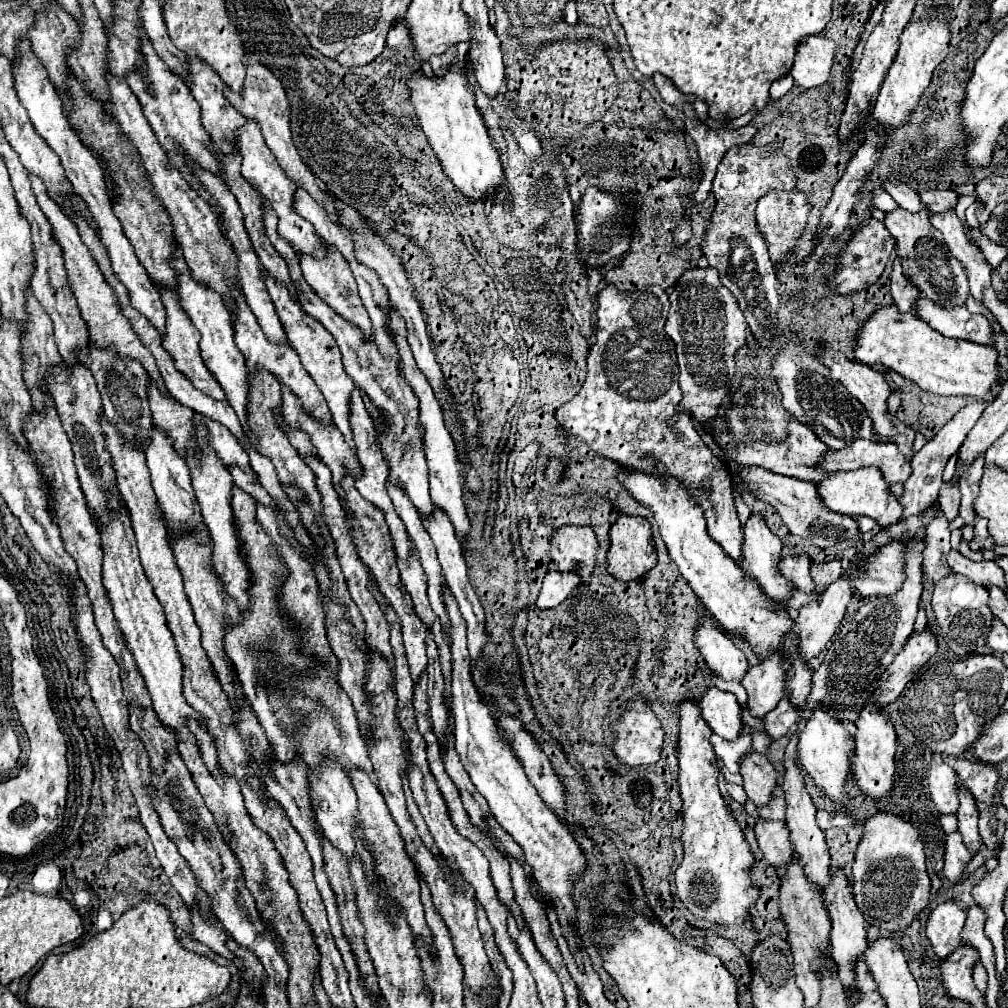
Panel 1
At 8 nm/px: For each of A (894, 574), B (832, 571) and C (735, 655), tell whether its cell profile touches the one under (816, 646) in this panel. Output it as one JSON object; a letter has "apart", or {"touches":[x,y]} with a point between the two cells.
{"A":{"touches":[852,586]},"B":{"touches":[832,581]},"C":"apart"}

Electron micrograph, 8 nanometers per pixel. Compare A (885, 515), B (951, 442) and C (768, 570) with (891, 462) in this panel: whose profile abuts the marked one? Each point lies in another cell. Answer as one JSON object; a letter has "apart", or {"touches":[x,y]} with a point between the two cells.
{"A":{"touches":[867,466]},"B":{"touches":[911,472]},"C":"apart"}

